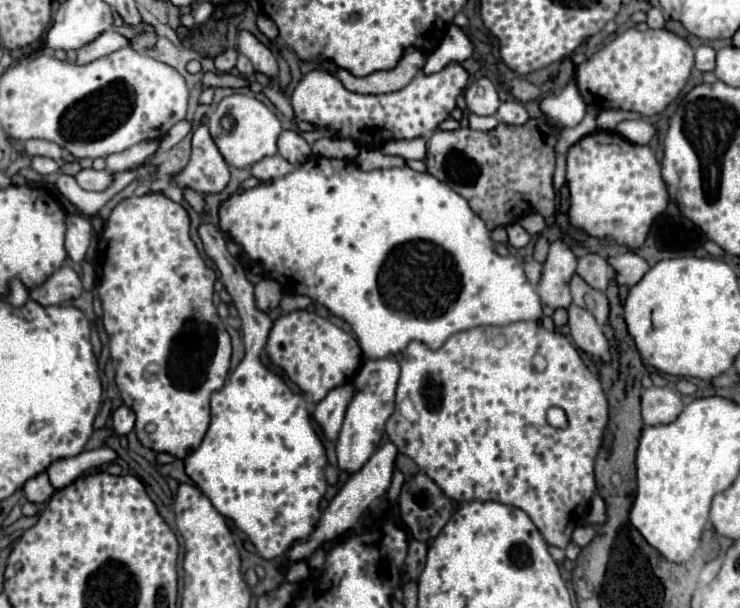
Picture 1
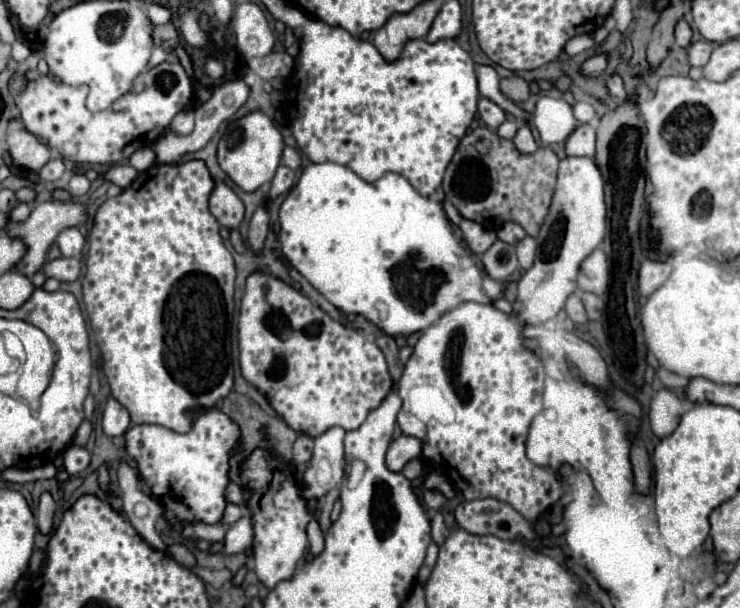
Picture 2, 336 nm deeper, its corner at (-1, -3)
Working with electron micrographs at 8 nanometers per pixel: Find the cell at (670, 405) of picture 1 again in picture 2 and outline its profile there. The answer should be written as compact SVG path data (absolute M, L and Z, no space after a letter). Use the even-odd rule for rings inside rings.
M660 389L652 397L648 421L656 437L668 437L680 423L682 415L684 415L684 405L672 391Z

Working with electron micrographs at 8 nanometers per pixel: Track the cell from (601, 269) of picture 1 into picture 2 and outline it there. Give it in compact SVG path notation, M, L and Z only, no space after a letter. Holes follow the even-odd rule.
M596 249L580 265L578 289L602 295L606 285L608 285L608 263L606 263L606 257L604 257L604 251Z

